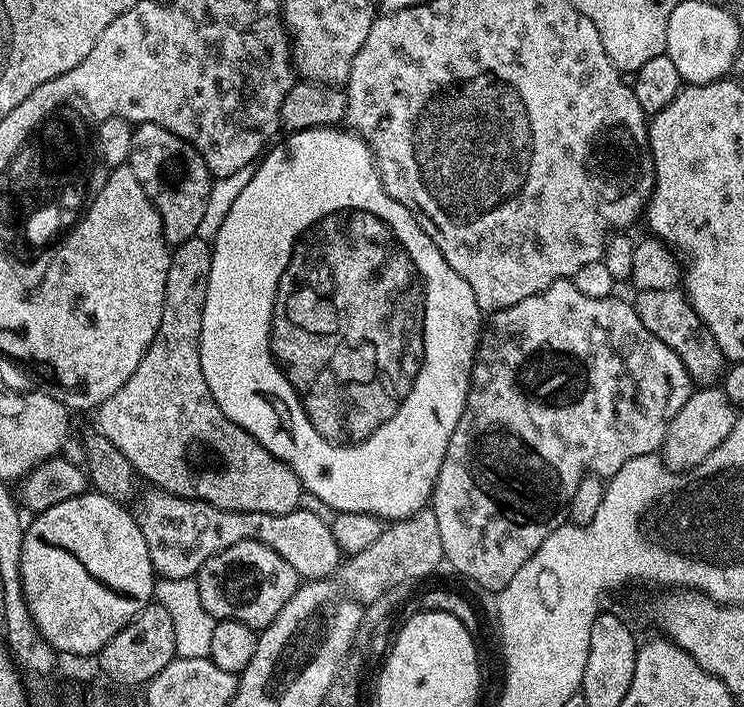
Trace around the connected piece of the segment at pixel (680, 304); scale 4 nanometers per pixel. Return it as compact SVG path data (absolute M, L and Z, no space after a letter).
M674 287L670 290L636 292L634 298L634 307L642 326L646 326L646 330L650 330L658 342L666 342L666 346L670 346L670 350L682 358L682 366L686 366L692 381L700 386L715 385L725 371L726 357L718 342L714 342L708 333L708 327L692 309L687 295L679 287Z

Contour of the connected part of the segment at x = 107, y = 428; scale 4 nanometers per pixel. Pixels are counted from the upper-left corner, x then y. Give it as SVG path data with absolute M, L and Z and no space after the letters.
M199 234L171 249L162 322L158 322L158 330L142 362L138 362L138 370L134 370L124 385L114 390L114 394L110 394L110 398L95 409L95 427L103 436L110 438L122 454L126 454L126 462L130 462L137 477L144 479L145 476L153 488L161 488L186 500L201 500L227 512L290 514L302 504L300 479L288 464L273 458L251 434L242 430L242 426L226 418L212 396L206 374L202 374L200 335L211 265L212 244Z

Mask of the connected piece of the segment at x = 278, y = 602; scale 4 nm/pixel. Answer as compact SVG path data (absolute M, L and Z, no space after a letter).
M257 540L238 542L203 564L194 577L202 606L216 620L237 620L246 626L263 630L296 593L298 577L294 566L270 546Z

